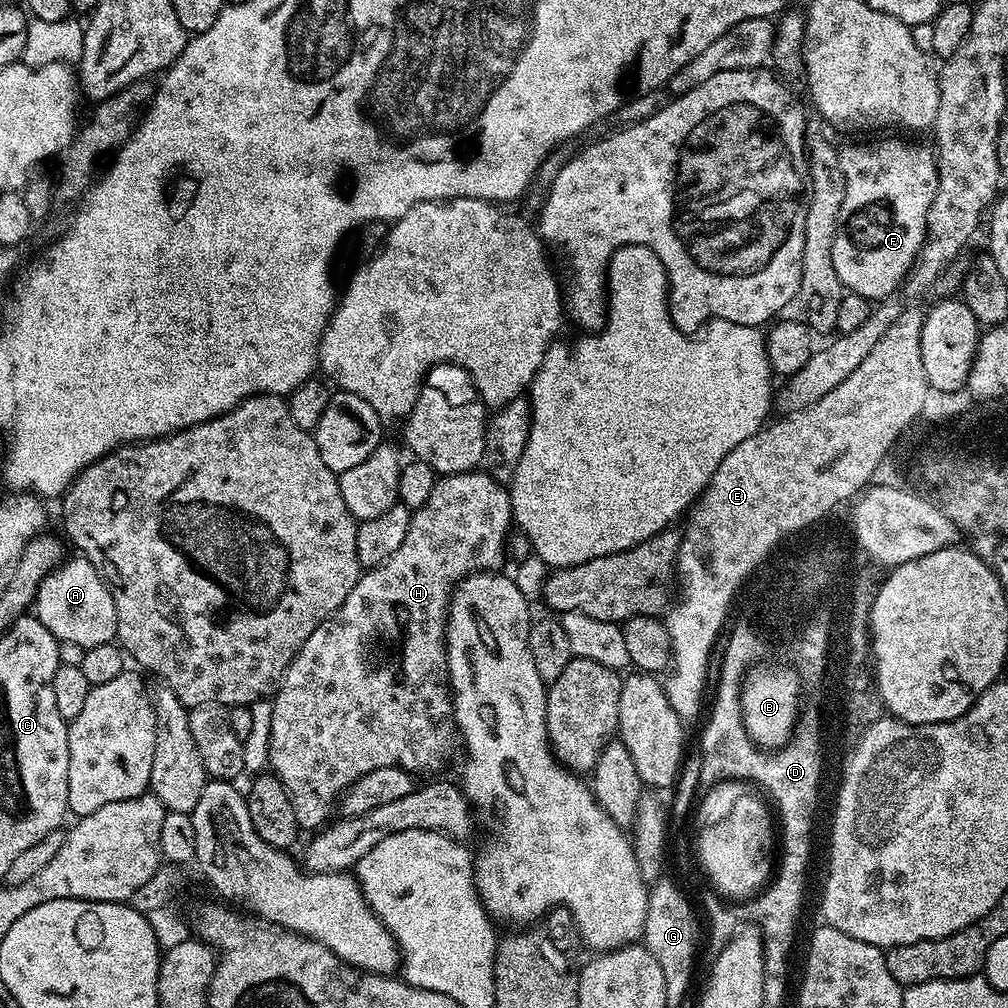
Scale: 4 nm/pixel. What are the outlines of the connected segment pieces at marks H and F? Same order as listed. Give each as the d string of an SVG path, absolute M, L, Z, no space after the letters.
M473 470L471 472L450 472L441 475L436 481L434 490L430 494L430 498L426 498L426 502L421 508L415 509L412 513L412 521L410 522L410 530L406 530L406 538L402 542L402 546L398 546L398 550L394 550L394 554L390 554L390 558L386 558L386 562L382 562L376 568L369 568L361 575L360 581L354 586L354 590L350 590L350 594L346 598L346 602L342 602L342 606L328 620L322 621L318 626L318 630L314 630L314 634L310 634L310 638L306 638L304 645L298 650L298 654L290 662L290 666L286 670L284 679L280 682L280 687L276 689L276 694L272 700L272 722L270 724L270 754L268 755L268 763L271 771L286 786L288 796L292 800L294 806L294 818L298 818L301 829L311 830L319 829L321 826L329 823L328 815L334 812L338 801L343 796L349 786L358 778L362 778L366 774L370 774L370 770L378 770L379 768L404 768L413 774L419 772L436 772L432 774L440 774L444 767L448 764L448 759L452 756L452 747L458 744L458 729L456 727L456 714L452 711L452 689L448 678L448 646L446 643L446 633L448 630L448 604L452 601L452 592L459 584L468 576L473 576L476 572L496 572L504 564L504 554L506 558L506 549L509 547L510 537L514 532L514 521L512 519L512 498L509 489L503 483L495 480L487 470Z
M872 140L869 144L848 144L845 148L841 147L839 153L844 175L844 197L840 207L840 225L836 228L834 238L834 270L838 270L838 278L844 283L848 292L856 292L870 302L883 302L895 297L897 295L895 292L907 281L908 273L916 265L918 254L922 250L924 241L928 238L928 215L930 206L934 202L934 194L938 194L938 182L940 181L936 169L936 154L929 145L927 148L924 144L911 144L908 140Z

